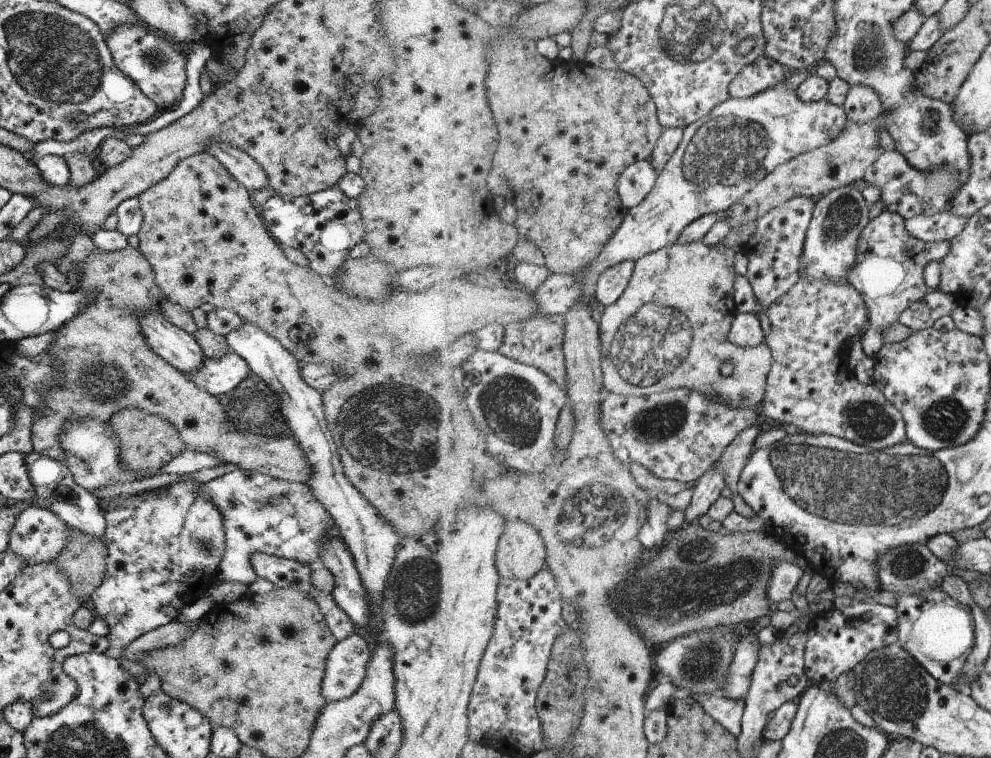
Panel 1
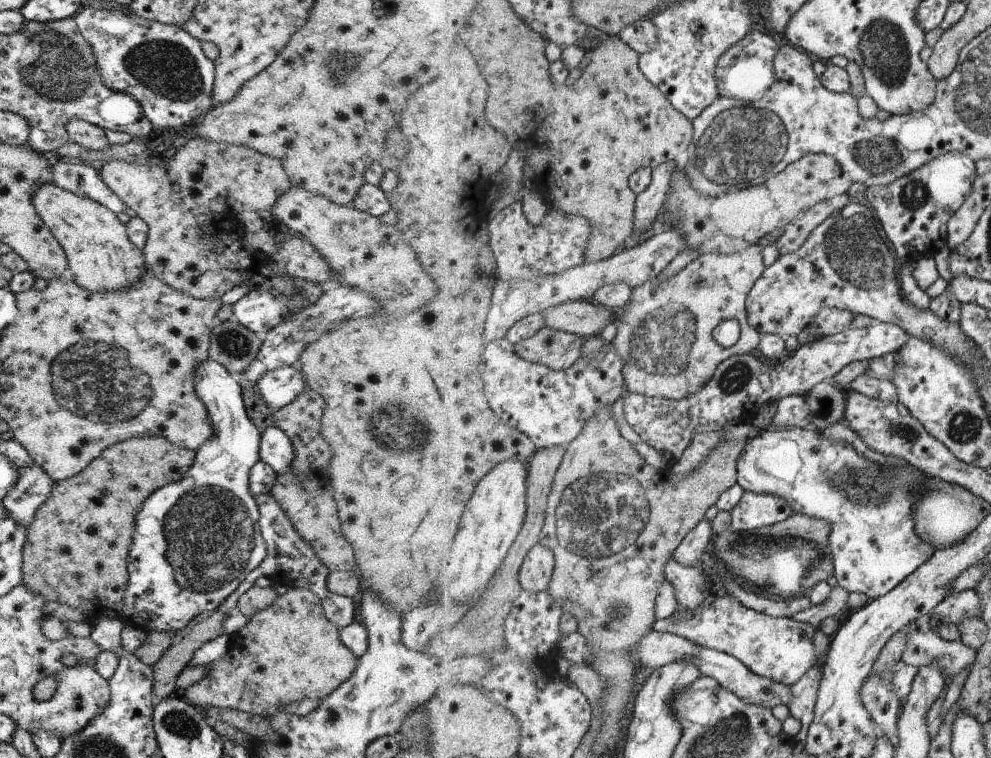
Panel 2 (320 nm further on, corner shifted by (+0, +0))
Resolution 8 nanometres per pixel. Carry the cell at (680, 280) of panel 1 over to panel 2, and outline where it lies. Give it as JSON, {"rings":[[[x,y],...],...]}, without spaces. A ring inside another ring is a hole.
{"rings":[[[753,245],[743,252],[735,253],[732,255],[721,253],[700,255],[691,264],[689,264],[689,266],[686,266],[680,273],[677,273],[675,276],[669,277],[665,281],[661,281],[659,276],[657,279],[651,279],[644,285],[635,287],[632,290],[632,300],[623,310],[618,311],[618,318],[615,320],[617,333],[613,339],[613,344],[616,348],[616,351],[620,354],[620,357],[624,362],[624,379],[626,382],[627,391],[629,393],[641,393],[650,396],[659,396],[680,401],[689,395],[697,394],[700,390],[703,390],[703,387],[713,378],[713,375],[716,373],[717,368],[719,368],[719,365],[722,362],[725,362],[728,358],[740,354],[758,353],[758,346],[760,345],[762,333],[758,330],[755,330],[755,328],[753,328],[753,326],[748,323],[746,302],[749,293],[751,290],[753,290],[753,286],[755,286],[755,283],[761,278],[761,276],[763,276],[763,273],[767,267],[764,263],[763,251],[763,246]],[[729,319],[740,320],[741,338],[739,339],[739,342],[735,344],[735,346],[732,346],[731,348],[725,348],[715,340],[714,330],[722,322],[728,321]]]}

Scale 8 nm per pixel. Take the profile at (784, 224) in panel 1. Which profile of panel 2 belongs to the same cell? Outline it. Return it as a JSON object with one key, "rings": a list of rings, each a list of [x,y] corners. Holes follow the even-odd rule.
{"rings":[[[849,194],[835,195],[830,199],[817,203],[807,212],[797,215],[793,222],[786,226],[784,233],[775,244],[780,248],[781,257],[786,258],[789,253],[797,252],[807,242],[808,236],[824,220],[834,212],[843,211],[849,204]]]}

